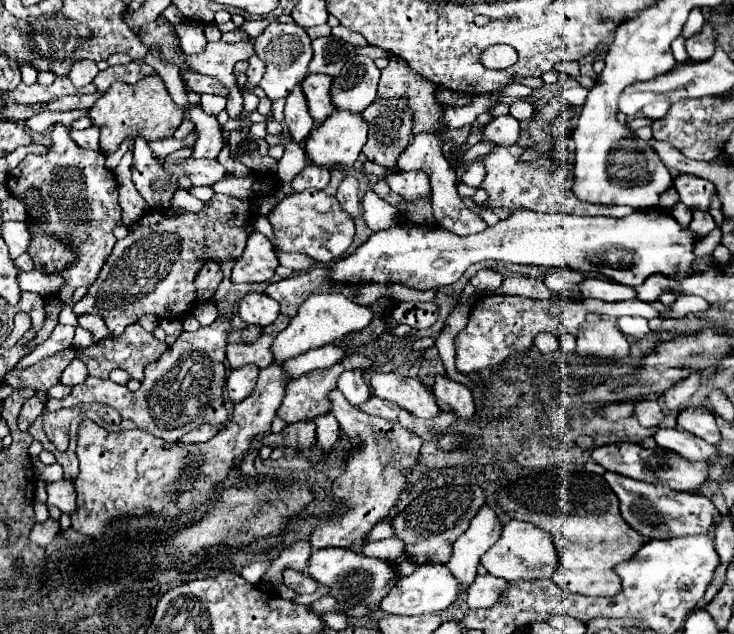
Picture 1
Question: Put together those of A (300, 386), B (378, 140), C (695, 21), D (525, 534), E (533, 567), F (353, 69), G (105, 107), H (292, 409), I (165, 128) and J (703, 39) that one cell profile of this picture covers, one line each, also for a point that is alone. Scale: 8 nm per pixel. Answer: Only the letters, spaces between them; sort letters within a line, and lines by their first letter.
A H
B
C
D E
F
G I
J

